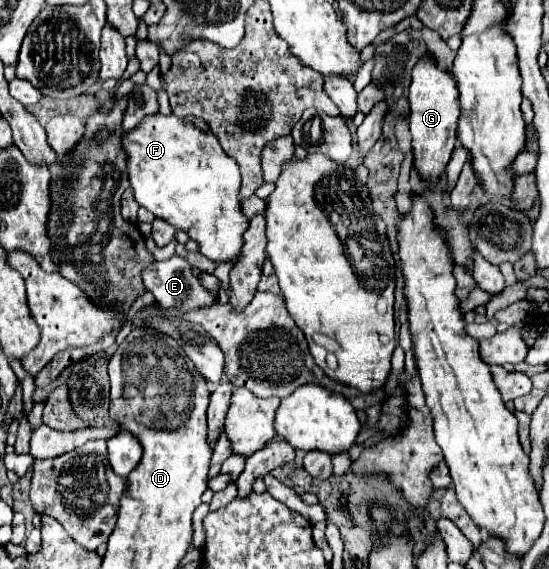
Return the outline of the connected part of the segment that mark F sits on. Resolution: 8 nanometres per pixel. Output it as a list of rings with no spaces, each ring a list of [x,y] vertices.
[[[154,114],[154,116],[148,116],[148,118],[140,124],[140,128],[124,134],[122,146],[124,146],[126,154],[128,154],[130,186],[132,186],[132,190],[134,190],[136,202],[138,202],[142,208],[150,210],[156,218],[160,218],[160,220],[176,226],[176,230],[184,230],[184,232],[198,244],[198,252],[200,252],[202,256],[206,256],[208,260],[212,260],[212,262],[238,262],[238,260],[240,260],[242,244],[244,244],[242,234],[248,230],[248,218],[246,218],[244,212],[242,212],[242,202],[240,202],[240,194],[238,194],[238,192],[240,192],[240,170],[238,170],[238,166],[236,166],[236,160],[232,160],[232,158],[228,158],[228,154],[224,154],[222,146],[216,142],[216,136],[208,130],[208,124],[206,124],[204,120],[194,118],[194,116],[192,116],[192,118],[178,118],[178,116],[174,116],[174,114],[170,114],[170,116]]]

